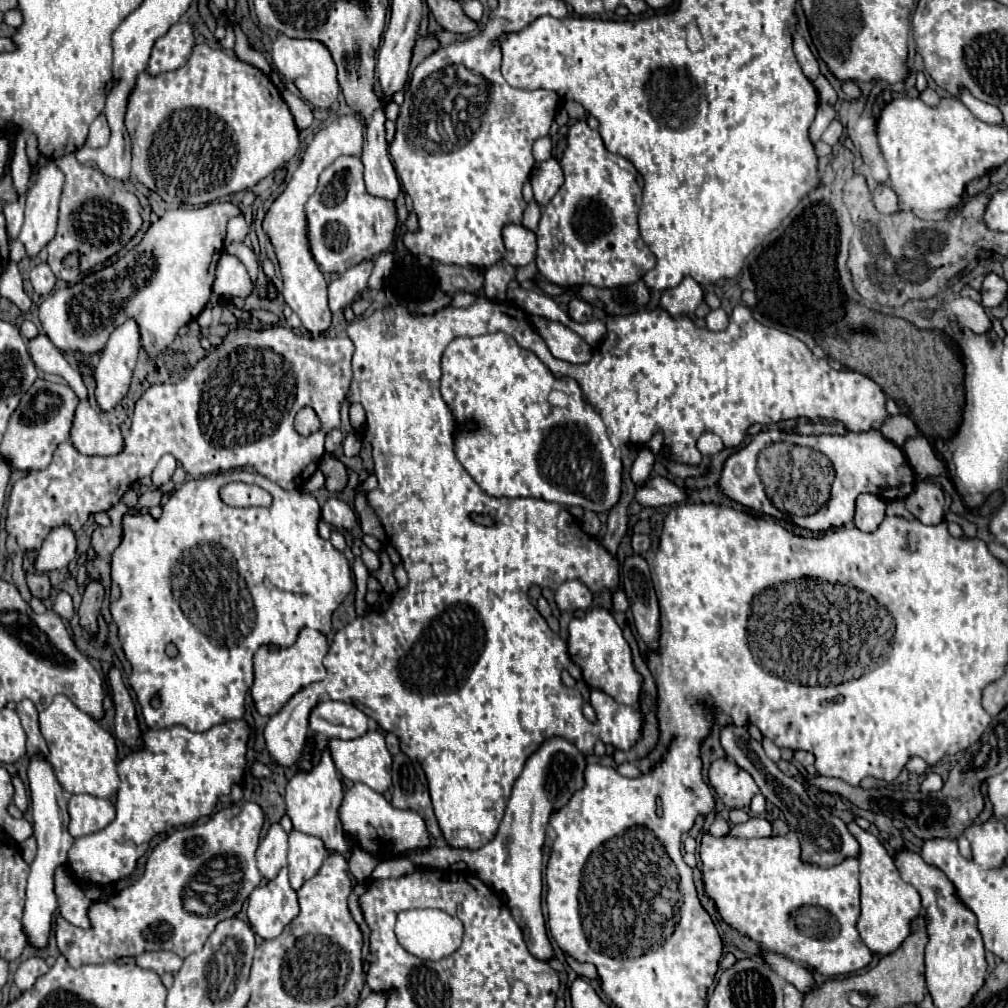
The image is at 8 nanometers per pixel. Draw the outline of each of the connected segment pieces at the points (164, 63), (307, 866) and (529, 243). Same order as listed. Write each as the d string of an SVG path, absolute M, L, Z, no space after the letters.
M181 22L173 24L169 28L169 32L155 42L147 70L151 74L177 70L191 56L191 48L193 48L191 26L189 24L181 24Z
M297 830L289 832L289 878L295 890L301 884L317 874L323 860L327 858L325 844L321 838L313 838L309 834L301 834Z
M509 224L503 228L503 240L505 240L505 260L513 268L527 266L529 262L535 260L537 252L537 242L535 234L519 224Z

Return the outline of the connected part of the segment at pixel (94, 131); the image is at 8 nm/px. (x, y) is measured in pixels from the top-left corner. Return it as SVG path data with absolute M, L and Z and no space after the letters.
M101 112L95 120L93 120L93 124L91 124L91 128L89 128L89 136L87 136L87 146L91 146L91 148L101 148L101 146L105 146L109 142L109 122L107 122L107 118L105 118L105 112Z

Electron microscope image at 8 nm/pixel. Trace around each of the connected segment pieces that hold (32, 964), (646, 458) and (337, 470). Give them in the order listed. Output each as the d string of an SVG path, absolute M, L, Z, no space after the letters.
M31 956L31 958L27 958L25 962L19 964L19 968L17 968L17 972L15 972L15 984L17 984L17 988L19 988L21 992L29 990L29 988L35 984L35 980L37 980L41 974L45 974L47 970L49 970L49 966L47 966L47 962L45 962L41 956Z
M643 448L639 452L639 456L635 458L635 462L633 462L633 470L631 470L633 482L635 484L643 484L647 480L647 476L649 476L653 464L655 464L655 454L649 448Z
M325 454L323 460L321 460L321 466L319 470L323 472L325 476L325 488L329 492L339 492L345 488L347 484L347 468L343 462L339 462L335 456L331 454Z

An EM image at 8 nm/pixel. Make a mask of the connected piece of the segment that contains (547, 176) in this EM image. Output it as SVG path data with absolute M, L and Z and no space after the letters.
M545 160L537 162L531 174L531 184L533 184L533 200L539 204L539 208L545 208L553 194L559 190L563 182L563 172L557 160Z

